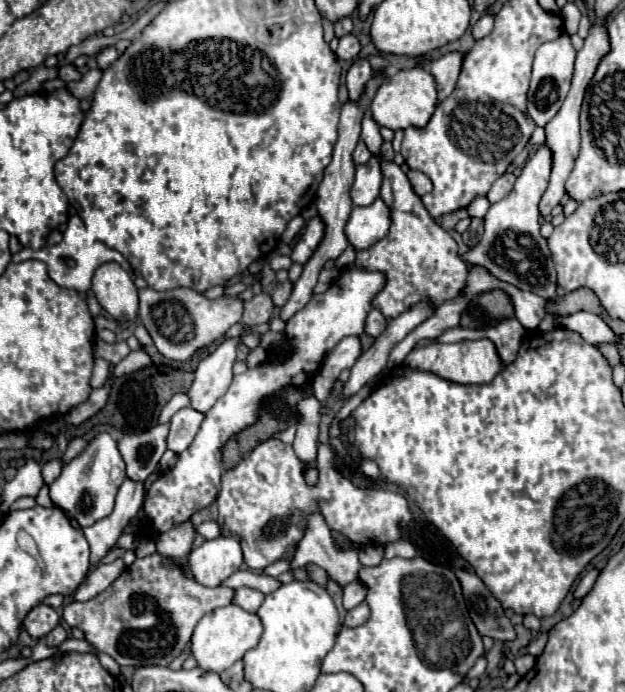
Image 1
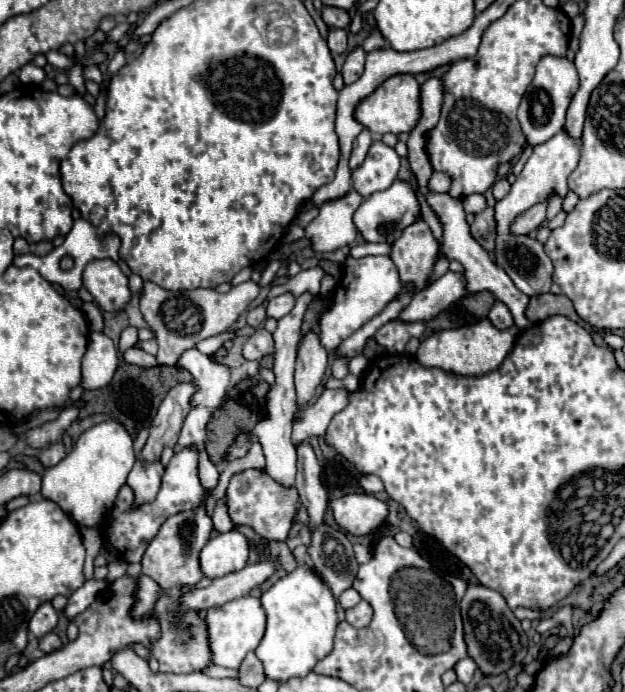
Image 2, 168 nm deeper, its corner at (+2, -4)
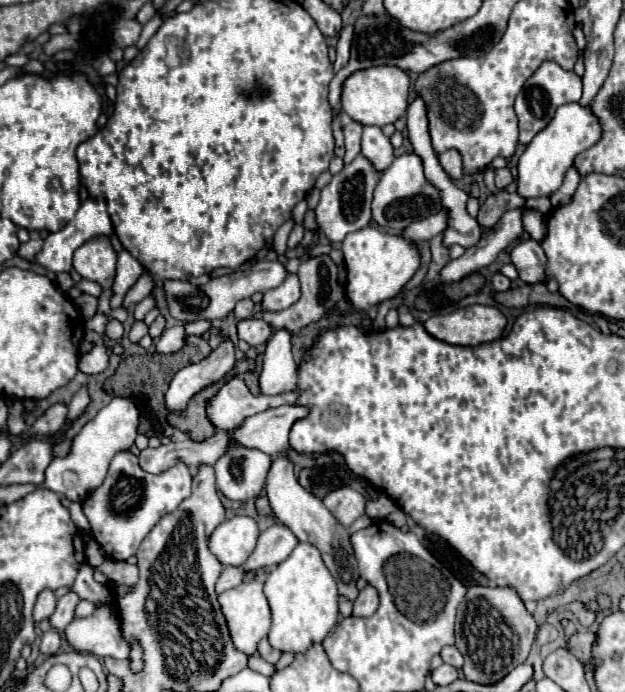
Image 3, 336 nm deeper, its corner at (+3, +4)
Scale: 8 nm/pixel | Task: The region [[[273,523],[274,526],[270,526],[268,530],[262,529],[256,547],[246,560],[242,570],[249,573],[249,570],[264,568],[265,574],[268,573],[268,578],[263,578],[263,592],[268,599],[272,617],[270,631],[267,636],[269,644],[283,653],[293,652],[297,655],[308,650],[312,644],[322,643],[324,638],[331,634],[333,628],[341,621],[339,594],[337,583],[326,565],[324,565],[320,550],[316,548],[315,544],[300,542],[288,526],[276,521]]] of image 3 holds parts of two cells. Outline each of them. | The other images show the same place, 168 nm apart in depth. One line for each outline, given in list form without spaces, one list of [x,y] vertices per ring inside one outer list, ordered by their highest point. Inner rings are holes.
[[[276,521],[273,523],[274,526],[270,526],[268,530],[262,529],[256,547],[242,567],[244,572],[249,573],[249,570],[258,568],[264,568],[263,571],[273,568],[286,560],[297,546],[299,540],[288,526]]]
[[[298,541],[288,558],[268,568],[263,578],[263,592],[271,610],[271,627],[268,641],[274,649],[295,655],[308,650],[312,644],[322,643],[331,634],[342,617],[339,612],[337,583],[322,560],[315,544]]]

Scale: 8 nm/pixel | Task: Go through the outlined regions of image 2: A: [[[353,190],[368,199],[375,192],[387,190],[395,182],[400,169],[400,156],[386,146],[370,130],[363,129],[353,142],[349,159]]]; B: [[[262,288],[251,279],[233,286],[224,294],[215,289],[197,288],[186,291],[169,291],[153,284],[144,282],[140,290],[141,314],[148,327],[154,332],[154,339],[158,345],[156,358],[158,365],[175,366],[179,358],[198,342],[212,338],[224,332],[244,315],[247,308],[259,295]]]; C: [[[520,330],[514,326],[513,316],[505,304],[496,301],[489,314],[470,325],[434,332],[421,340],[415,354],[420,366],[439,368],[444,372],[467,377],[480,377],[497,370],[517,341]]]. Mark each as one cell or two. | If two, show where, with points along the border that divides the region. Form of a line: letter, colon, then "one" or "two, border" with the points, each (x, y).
A: two, border (373, 137), (364, 159), (352, 169)
B: one
C: two, border (485, 317), (498, 329), (504, 330), (513, 325)

